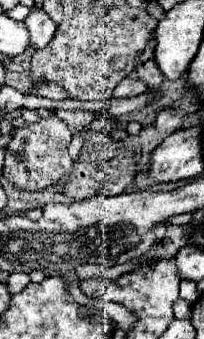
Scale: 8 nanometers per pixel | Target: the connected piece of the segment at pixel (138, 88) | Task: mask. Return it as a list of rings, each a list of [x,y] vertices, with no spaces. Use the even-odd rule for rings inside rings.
[[[123,78],[119,86],[113,90],[113,98],[129,98],[129,96],[139,96],[147,90],[147,86],[137,80],[137,78]]]

